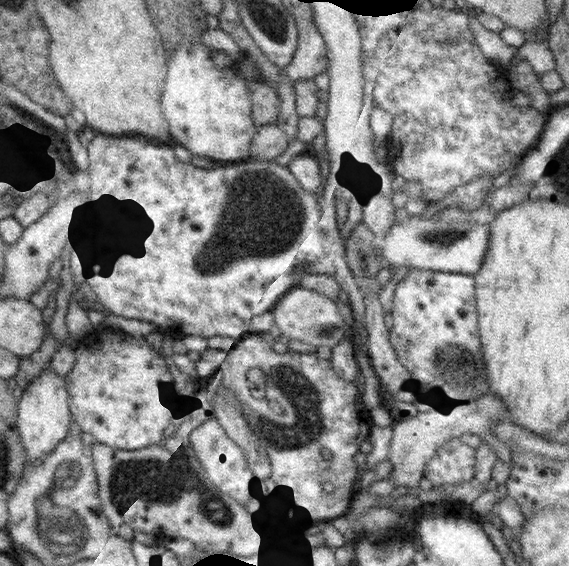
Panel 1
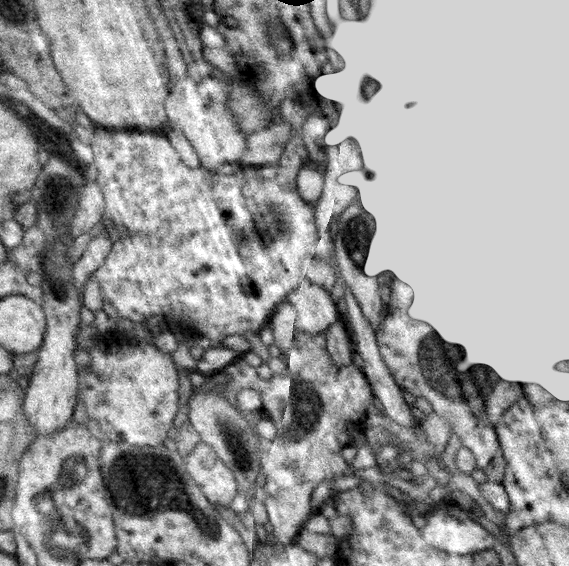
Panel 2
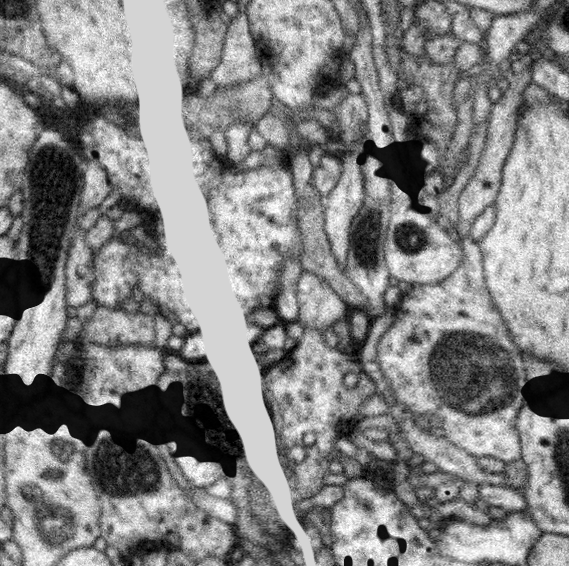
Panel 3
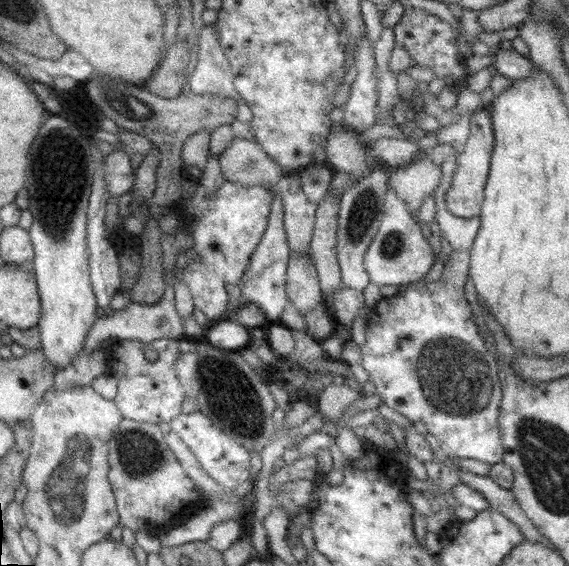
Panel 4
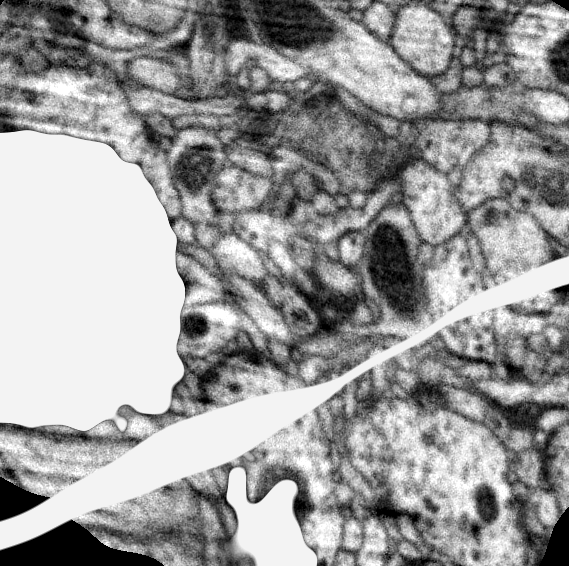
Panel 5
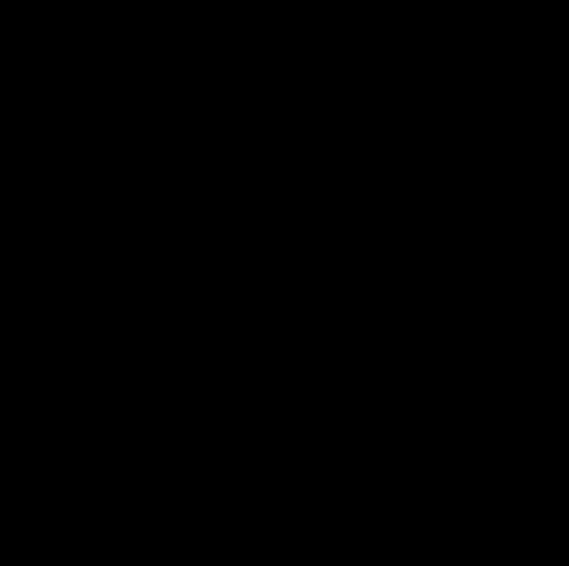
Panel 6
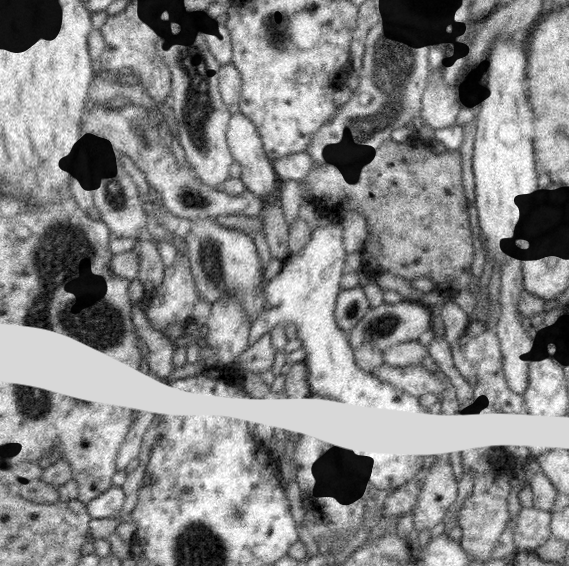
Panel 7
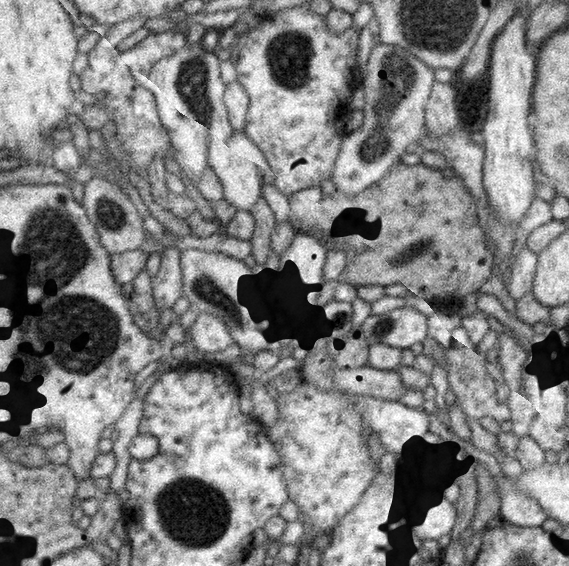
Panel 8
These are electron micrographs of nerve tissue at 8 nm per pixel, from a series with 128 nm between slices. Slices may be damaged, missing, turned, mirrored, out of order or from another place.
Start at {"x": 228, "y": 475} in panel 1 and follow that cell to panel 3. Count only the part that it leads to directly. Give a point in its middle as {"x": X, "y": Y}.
{"x": 200, "y": 469}

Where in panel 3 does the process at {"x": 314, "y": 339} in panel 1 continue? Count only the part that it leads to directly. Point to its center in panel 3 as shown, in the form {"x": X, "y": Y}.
{"x": 318, "y": 306}

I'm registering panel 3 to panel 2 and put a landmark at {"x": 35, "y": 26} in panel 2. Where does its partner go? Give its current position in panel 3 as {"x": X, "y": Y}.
{"x": 32, "y": 14}

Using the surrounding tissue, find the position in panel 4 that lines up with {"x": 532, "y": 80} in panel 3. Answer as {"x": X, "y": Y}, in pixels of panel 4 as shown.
{"x": 518, "y": 84}

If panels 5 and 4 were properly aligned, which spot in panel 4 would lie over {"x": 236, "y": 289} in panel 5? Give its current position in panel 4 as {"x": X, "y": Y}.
{"x": 330, "y": 267}

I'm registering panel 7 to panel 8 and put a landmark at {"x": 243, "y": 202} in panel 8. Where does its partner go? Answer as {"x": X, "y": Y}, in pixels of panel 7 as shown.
{"x": 257, "y": 180}

